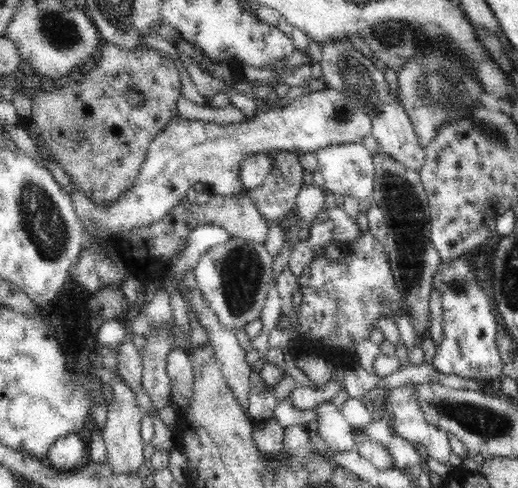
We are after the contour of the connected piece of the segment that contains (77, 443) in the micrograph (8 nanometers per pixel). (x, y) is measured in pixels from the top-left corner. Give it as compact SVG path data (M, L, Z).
M75 433L58 439L51 445L48 456L44 460L59 471L73 472L79 469L87 461L87 457L83 454L89 450L83 440L81 434Z

